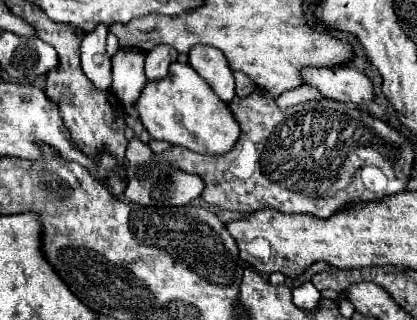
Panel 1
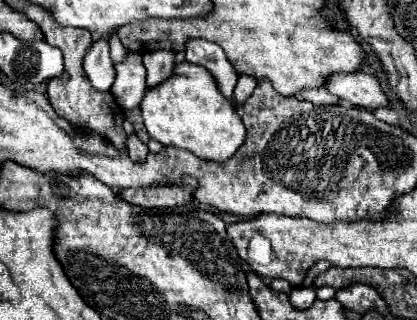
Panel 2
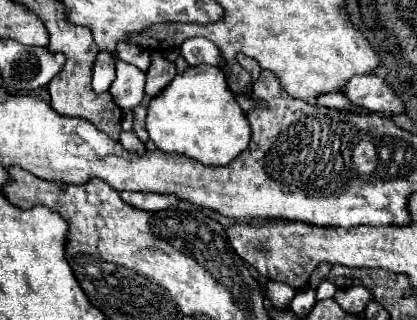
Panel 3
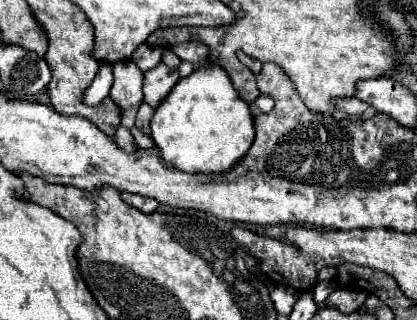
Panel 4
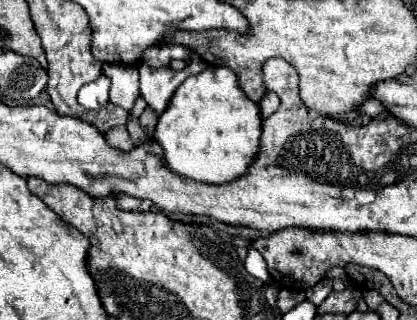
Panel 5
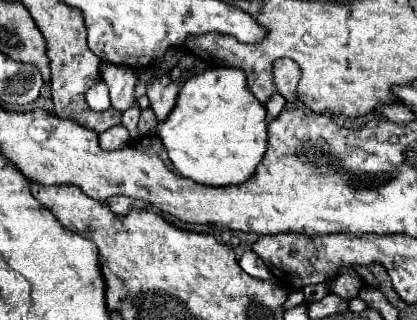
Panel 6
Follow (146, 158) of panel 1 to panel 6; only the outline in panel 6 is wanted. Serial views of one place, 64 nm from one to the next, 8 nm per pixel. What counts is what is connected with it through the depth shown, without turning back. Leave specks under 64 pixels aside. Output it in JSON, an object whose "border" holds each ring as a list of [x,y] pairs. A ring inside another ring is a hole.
{"border":[[[112,126],[112,128],[108,128],[106,132],[102,132],[98,136],[98,140],[100,140],[100,148],[104,148],[104,150],[124,148],[124,146],[128,146],[132,142],[130,132],[124,126]]]}

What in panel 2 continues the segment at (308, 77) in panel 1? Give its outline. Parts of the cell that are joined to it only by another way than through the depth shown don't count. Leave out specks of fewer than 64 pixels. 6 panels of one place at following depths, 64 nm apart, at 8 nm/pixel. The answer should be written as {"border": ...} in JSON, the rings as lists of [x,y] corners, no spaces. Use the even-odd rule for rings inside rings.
{"border":[[[358,70],[352,74],[336,74],[332,80],[328,80],[326,90],[336,94],[340,100],[348,100],[356,108],[364,110],[376,110],[376,108],[388,108],[390,100],[382,92],[378,78],[372,72]]]}

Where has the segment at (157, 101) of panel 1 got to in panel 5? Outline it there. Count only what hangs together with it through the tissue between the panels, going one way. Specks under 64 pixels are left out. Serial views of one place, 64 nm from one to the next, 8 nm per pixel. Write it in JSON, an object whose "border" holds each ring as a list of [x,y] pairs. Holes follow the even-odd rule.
{"border":[[[210,66],[180,84],[170,106],[158,118],[154,138],[166,154],[168,166],[196,182],[226,184],[248,172],[260,152],[262,114],[240,88],[238,76],[226,66]]]}

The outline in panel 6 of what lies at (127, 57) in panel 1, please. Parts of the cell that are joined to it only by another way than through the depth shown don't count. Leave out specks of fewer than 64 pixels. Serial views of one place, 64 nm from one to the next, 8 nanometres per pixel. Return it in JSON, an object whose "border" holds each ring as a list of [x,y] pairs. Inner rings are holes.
{"border":[[[100,64],[102,82],[110,88],[112,108],[124,112],[134,104],[134,88],[138,82],[138,74],[132,68],[116,66],[116,64]]]}

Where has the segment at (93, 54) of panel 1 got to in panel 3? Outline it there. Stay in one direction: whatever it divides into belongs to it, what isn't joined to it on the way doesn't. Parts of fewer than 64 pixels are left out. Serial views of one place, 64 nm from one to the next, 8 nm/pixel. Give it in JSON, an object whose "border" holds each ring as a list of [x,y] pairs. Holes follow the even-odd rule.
{"border":[[[98,52],[92,74],[94,74],[94,78],[92,78],[92,90],[96,94],[108,92],[108,88],[110,88],[110,84],[114,80],[114,58],[108,56],[108,52]]]}

